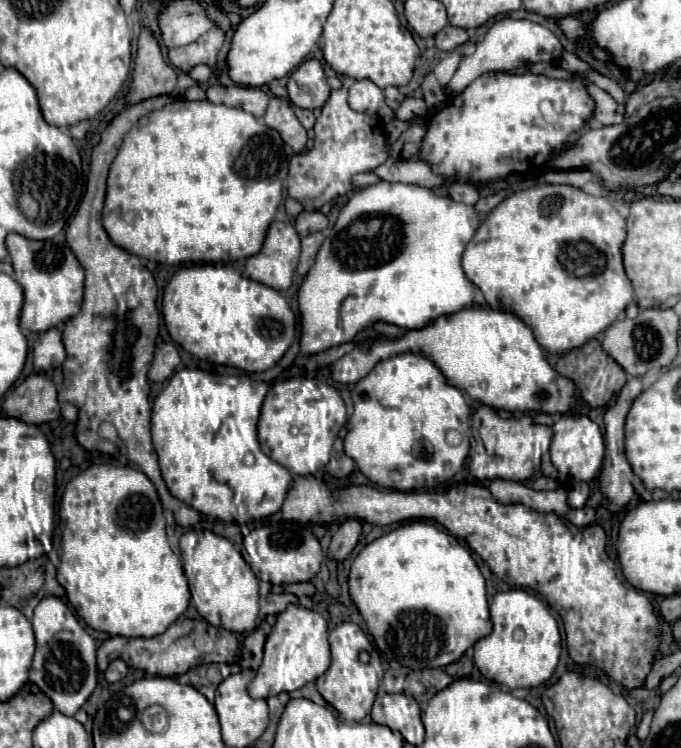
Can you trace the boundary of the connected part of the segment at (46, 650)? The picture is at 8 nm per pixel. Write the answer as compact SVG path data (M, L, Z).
M54 595L44 597L36 605L32 627L38 643L30 669L30 681L52 699L54 709L64 715L74 715L96 687L96 643L78 623L68 605Z

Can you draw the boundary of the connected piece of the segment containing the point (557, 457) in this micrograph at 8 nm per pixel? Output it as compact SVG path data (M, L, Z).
M555 414L552 425L552 443L550 457L554 467L558 469L558 481L568 485L574 481L592 481L597 477L604 459L604 439L600 427L590 421L586 415Z

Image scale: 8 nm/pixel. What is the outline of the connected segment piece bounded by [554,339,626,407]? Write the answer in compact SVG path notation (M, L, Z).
M596 339L578 347L578 349L574 349L574 351L570 351L570 353L566 353L566 355L562 355L556 361L554 369L562 377L568 377L570 381L574 381L574 385L578 389L578 399L588 403L590 407L604 407L626 383L624 369L602 351L602 347Z

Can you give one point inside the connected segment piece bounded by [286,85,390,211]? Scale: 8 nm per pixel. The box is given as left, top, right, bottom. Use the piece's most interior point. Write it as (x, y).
(346, 143)

